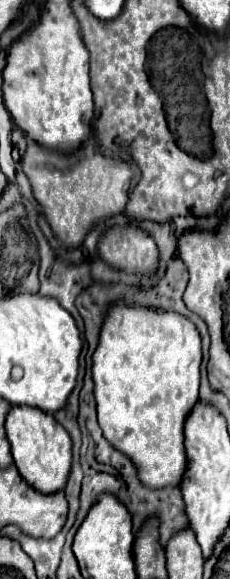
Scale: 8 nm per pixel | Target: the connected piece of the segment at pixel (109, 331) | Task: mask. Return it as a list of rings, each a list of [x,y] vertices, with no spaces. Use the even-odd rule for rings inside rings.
[[[115,305],[101,329],[99,347],[93,353],[95,401],[101,431],[105,439],[123,453],[133,457],[141,483],[149,489],[163,489],[181,483],[185,473],[185,421],[189,411],[199,401],[199,367],[201,367],[201,337],[191,321],[183,315],[163,309],[133,309]]]

